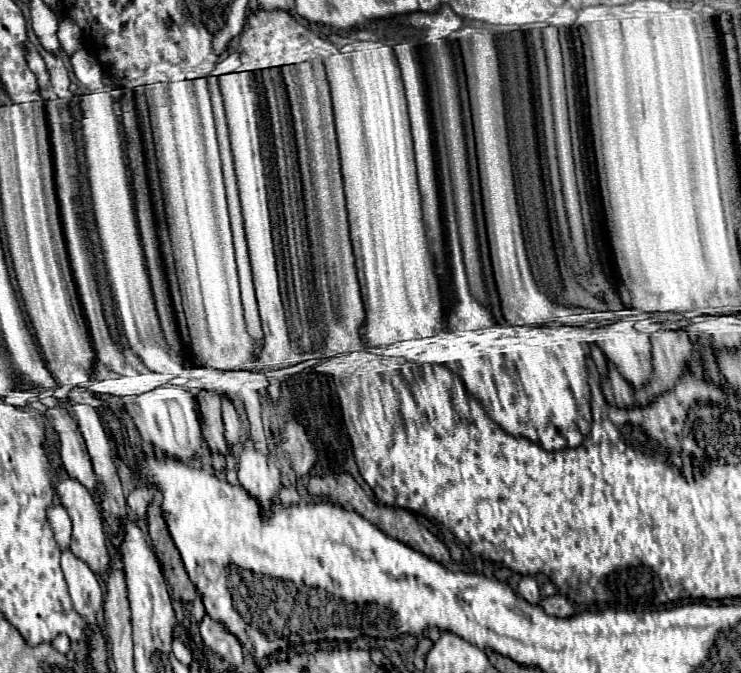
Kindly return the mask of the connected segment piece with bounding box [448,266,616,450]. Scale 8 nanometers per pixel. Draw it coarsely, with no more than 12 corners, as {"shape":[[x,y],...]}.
{"shape":[[454,270],[454,372],[486,414],[544,450],[588,428],[586,356],[608,326],[494,324]]}

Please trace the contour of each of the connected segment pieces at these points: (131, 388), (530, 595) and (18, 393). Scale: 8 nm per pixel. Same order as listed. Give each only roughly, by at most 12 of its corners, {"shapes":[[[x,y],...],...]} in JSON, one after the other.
{"shapes":[[[144,372],[94,380],[92,394],[144,394],[172,376]],[[522,576],[518,594],[530,602],[540,602],[534,576]],[[12,390],[4,402],[12,406],[26,406],[38,400],[40,390]]]}

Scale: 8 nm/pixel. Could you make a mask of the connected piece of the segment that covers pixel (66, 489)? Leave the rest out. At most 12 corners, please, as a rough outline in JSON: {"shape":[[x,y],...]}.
{"shape":[[64,470],[56,486],[74,526],[70,550],[94,574],[110,570],[104,520]]}

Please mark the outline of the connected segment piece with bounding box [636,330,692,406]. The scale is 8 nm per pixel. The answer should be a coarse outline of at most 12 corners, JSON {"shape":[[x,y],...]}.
{"shape":[[658,330],[646,406],[672,390],[692,358],[684,330]]}

